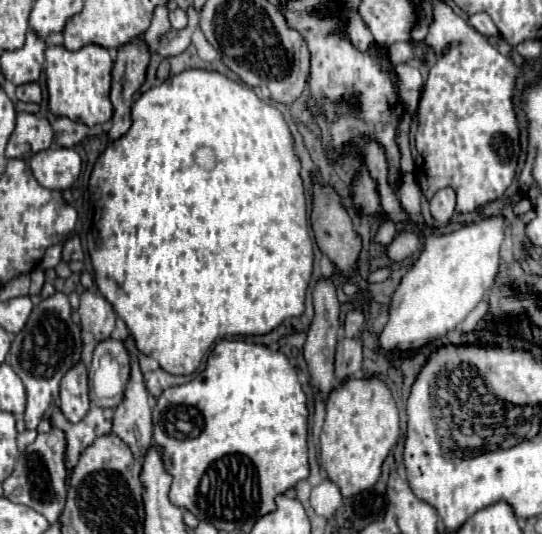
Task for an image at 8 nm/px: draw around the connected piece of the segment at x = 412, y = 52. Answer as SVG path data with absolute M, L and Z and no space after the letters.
M396 43L396 45L388 47L388 53L390 53L392 63L406 63L408 59L424 57L426 49L412 49L408 43Z

